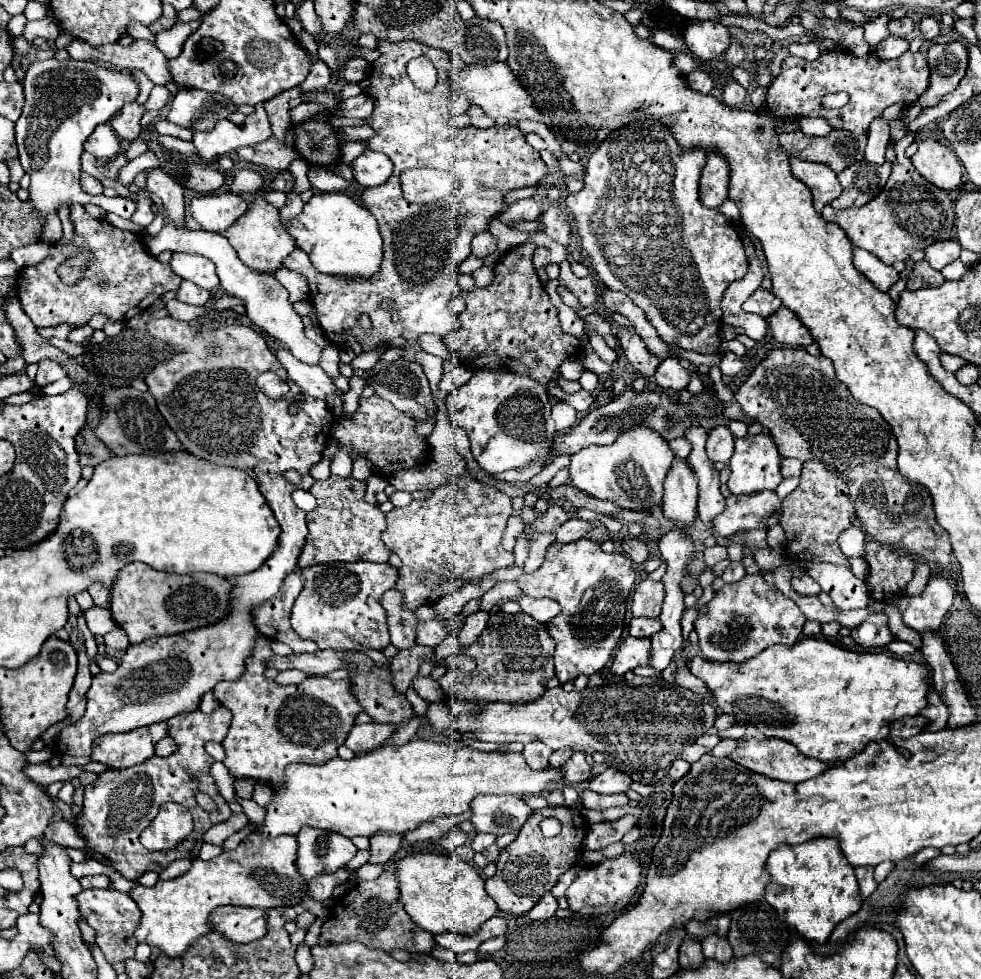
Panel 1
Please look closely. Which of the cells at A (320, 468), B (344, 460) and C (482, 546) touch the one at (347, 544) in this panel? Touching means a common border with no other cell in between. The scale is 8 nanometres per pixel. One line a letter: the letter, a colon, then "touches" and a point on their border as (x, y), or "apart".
A: touches (323, 480)
B: touches (340, 476)
C: touches (381, 533)

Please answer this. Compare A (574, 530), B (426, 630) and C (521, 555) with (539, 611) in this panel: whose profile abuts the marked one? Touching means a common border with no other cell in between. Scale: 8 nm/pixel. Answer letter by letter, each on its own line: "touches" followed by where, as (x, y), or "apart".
A: apart
B: apart
C: apart

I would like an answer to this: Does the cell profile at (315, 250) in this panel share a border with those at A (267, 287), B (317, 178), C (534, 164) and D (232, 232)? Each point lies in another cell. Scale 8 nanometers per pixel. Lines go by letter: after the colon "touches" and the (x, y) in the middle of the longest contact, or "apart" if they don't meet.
A: apart
B: touches (330, 192)
C: touches (342, 274)
D: touches (290, 236)

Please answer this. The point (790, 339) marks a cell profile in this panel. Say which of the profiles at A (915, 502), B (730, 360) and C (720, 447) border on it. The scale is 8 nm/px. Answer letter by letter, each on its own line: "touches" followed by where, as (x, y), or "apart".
A: touches (794, 347)
B: apart
C: apart

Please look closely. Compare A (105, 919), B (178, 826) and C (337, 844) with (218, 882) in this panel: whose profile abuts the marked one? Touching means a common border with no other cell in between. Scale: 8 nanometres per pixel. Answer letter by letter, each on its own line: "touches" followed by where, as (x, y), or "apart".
A: touches (140, 916)
B: apart
C: touches (297, 859)

